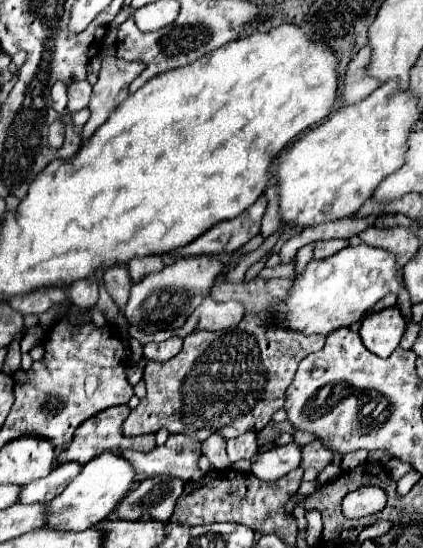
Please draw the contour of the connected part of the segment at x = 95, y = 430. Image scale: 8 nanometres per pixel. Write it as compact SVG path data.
M117 405L117 407L109 407L93 417L89 417L85 423L81 423L75 431L75 437L71 441L71 445L59 455L59 461L79 461L81 465L85 465L87 461L91 461L93 457L101 455L103 451L123 451L123 449L137 449L137 451L151 451L155 447L155 435L137 435L137 437L123 437L121 435L121 423L127 419L129 415L129 407L127 405Z

